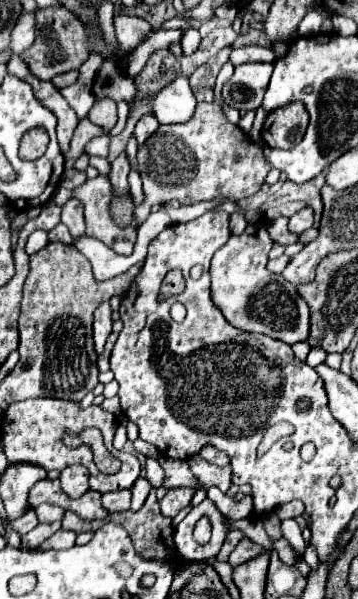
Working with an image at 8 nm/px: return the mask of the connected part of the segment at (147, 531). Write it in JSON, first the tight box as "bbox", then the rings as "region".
{"bbox":[106,491,184,569],"region":[[[150,491],[142,509],[112,513],[106,521],[116,521],[122,527],[126,527],[134,549],[142,559],[162,557],[164,561],[174,561],[178,569],[184,567],[184,563],[176,559],[178,553],[174,553],[172,519],[160,513],[160,503],[154,491]]]}

